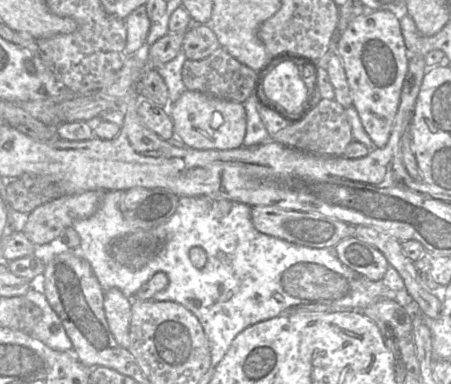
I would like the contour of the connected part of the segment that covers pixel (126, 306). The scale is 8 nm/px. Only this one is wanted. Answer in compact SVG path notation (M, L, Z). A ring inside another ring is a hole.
M117 288L104 291L104 311L110 331L116 342L128 349L131 322L131 300Z

